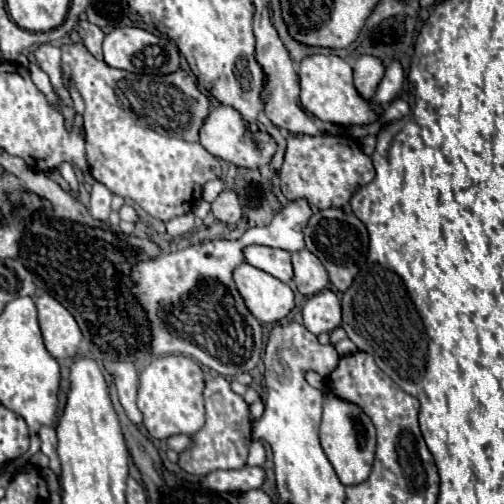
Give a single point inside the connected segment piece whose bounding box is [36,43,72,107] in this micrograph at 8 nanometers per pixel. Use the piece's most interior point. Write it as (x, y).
(48, 57)

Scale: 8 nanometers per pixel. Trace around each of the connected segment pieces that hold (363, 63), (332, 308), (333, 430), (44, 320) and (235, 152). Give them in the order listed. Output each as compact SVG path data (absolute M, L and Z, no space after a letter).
M362 55L354 63L354 87L362 99L370 99L384 75L384 65L372 55Z
M328 289L312 295L306 301L302 313L304 313L304 327L314 335L330 333L336 327L340 327L340 301L336 293Z
M322 385L324 395L324 413L322 413L322 425L320 425L320 443L330 459L338 479L342 485L358 485L362 483L372 469L374 461L374 449L376 449L376 429L372 419L364 413L362 407L340 399L334 395L328 385Z
M50 295L36 297L36 309L48 353L56 359L74 357L82 341L82 331L76 319Z
M218 105L218 107L210 109L208 117L204 119L204 123L200 127L200 143L214 157L234 163L236 167L248 167L248 169L256 169L264 163L270 163L270 159L276 151L276 145L270 141L268 133L262 133L262 131L250 133L246 129L244 119L240 119L240 113L228 105Z

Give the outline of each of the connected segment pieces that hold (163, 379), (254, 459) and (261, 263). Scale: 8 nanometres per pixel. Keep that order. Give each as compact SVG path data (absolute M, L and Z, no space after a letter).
M166 355L154 359L142 373L140 373L140 385L138 385L138 407L144 415L144 425L154 439L166 439L176 433L194 435L204 425L204 371L198 363L194 363L190 357L184 355Z
M254 441L254 443L252 443L252 447L250 447L250 455L248 455L248 465L250 465L250 467L262 465L262 463L264 463L264 459L266 459L266 451L264 451L262 443Z
M248 245L242 249L242 253L244 253L244 261L254 265L256 269L270 273L284 283L292 279L292 263L288 251L264 247L264 245Z

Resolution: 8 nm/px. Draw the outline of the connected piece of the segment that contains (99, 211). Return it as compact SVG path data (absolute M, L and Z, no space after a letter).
M94 183L92 185L92 193L90 193L90 215L94 219L100 219L100 221L108 221L108 215L110 215L110 201L112 201L112 193L100 185L100 183Z

